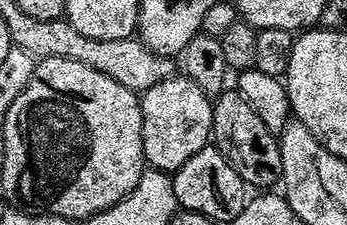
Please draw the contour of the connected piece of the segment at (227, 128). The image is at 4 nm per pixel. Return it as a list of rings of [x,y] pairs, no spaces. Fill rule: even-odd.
[[[223,90],[213,101],[212,144],[224,154],[224,158],[240,174],[242,183],[254,190],[266,190],[269,184],[277,185],[282,175],[278,136],[269,132],[252,106],[237,90]]]

